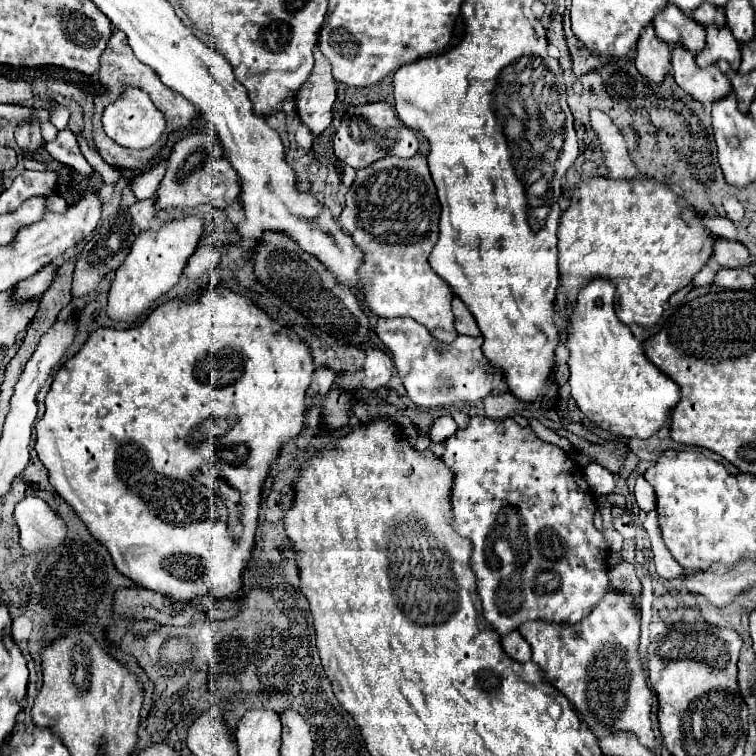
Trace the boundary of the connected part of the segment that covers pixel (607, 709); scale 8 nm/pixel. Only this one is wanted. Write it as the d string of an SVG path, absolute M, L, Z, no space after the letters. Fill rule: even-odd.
M606 591L602 601L596 609L578 625L556 625L556 623L542 623L542 621L526 621L518 627L520 635L532 647L532 661L544 671L546 683L554 689L564 693L570 703L576 707L580 717L584 719L586 727L600 739L608 733L630 731L638 737L644 747L654 747L654 733L652 733L652 691L644 677L642 661L638 659L638 639L640 639L640 611L634 607L634 599L628 593Z

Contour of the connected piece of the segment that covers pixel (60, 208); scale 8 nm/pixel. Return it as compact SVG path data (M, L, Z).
M53 194L46 197L46 207L50 211L54 211L56 213L64 213L66 211L68 205L62 197L58 197L58 195Z

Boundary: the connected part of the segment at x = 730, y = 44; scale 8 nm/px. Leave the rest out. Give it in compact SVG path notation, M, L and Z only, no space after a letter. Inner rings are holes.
M716 25L706 29L706 47L696 53L696 63L700 67L712 65L718 59L726 59L734 71L740 67L740 43L732 37L728 25L724 25L724 29L716 29Z

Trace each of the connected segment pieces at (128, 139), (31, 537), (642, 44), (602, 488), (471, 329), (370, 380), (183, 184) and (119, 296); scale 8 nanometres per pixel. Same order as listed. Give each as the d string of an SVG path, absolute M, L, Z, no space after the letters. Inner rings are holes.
M126 89L122 99L108 105L104 111L102 123L104 123L104 131L110 139L114 139L120 145L134 147L134 149L144 149L144 147L154 145L166 129L166 121L162 117L162 113L152 105L148 95L140 89Z
M26 497L16 505L20 545L26 551L50 551L66 537L64 521L38 497Z
M652 25L644 29L636 45L636 69L654 83L662 83L670 71L670 45L656 37Z
M592 462L584 469L584 477L590 490L596 495L610 495L614 489L614 477L608 469Z
M458 297L452 299L452 313L454 313L454 329L458 331L458 335L470 335L470 337L480 335L480 329L472 313L466 309L466 305Z
M366 347L364 353L366 353L366 359L364 359L364 367L362 367L364 369L362 387L368 391L384 387L394 373L392 359L376 347Z
M196 131L192 135L182 137L170 155L170 165L166 177L158 189L156 209L190 209L200 203L212 203L218 209L224 209L228 201L232 201L240 193L240 181L236 171L226 165L224 149L218 137L206 135L204 131Z
M196 215L178 217L160 225L158 229L148 229L136 237L132 249L120 269L116 269L110 295L108 295L108 315L116 321L138 323L142 315L154 305L154 301L168 293L180 279L188 257L196 251L198 239L204 231L204 219Z

